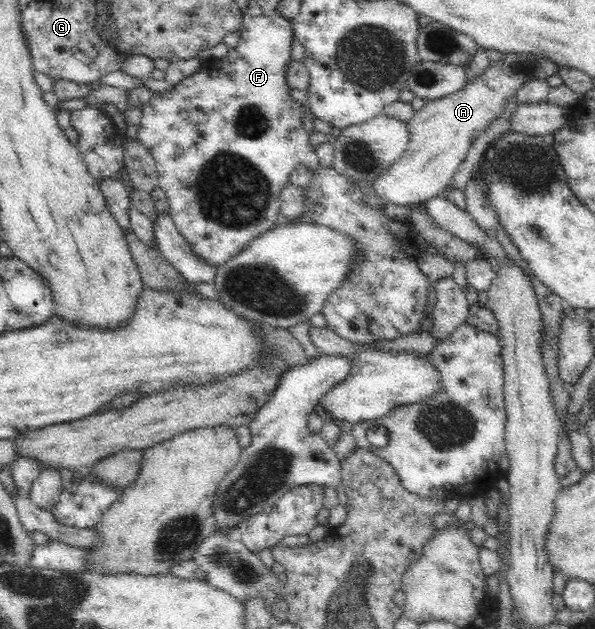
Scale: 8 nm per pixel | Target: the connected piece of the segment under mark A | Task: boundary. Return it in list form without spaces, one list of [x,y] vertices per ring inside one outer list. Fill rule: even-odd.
[[[509,52],[502,59],[491,62],[487,69],[470,79],[459,91],[432,100],[407,122],[410,143],[403,156],[374,183],[376,199],[397,206],[412,206],[426,203],[429,198],[440,195],[448,188],[449,181],[459,169],[471,150],[472,143],[481,132],[491,127],[506,108],[516,104],[516,95],[521,85],[531,79],[546,80],[564,68],[547,56],[523,52]]]

